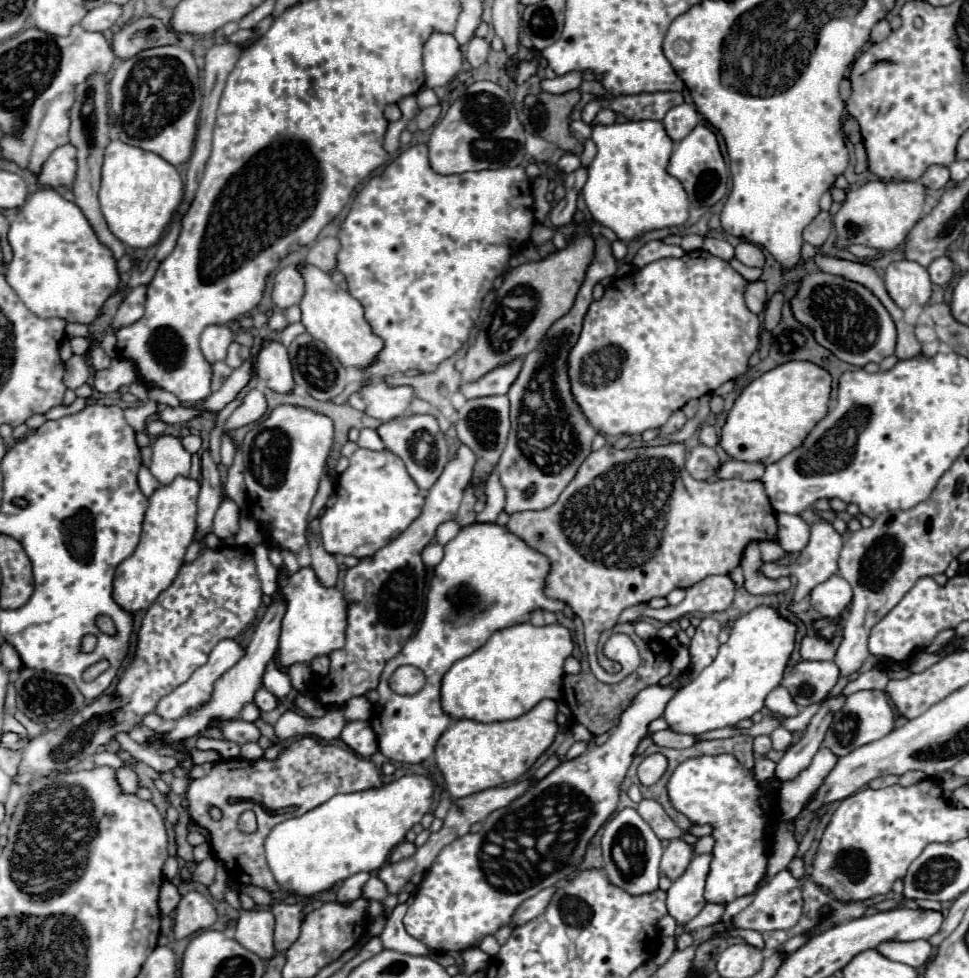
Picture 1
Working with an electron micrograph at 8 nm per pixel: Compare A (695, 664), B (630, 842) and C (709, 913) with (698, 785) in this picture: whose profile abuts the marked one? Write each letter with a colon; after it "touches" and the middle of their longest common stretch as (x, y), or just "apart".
A: apart
B: apart
C: touches (717, 902)

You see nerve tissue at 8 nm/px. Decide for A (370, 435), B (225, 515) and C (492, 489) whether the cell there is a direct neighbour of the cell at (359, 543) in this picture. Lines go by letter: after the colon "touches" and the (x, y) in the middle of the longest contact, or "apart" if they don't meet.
A: touches (370, 449)
B: apart
C: apart

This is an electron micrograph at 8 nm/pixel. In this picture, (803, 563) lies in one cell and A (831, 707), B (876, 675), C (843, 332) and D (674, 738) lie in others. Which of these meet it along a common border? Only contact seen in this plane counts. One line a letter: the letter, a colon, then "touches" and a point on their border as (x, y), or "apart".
A: apart
B: apart
C: apart
D: apart

